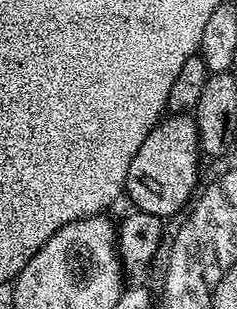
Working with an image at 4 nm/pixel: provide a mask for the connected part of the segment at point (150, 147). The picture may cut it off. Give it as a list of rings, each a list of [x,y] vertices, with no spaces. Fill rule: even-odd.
[[[168,114],[161,118],[150,136],[142,140],[138,156],[128,162],[128,175],[123,189],[132,197],[131,205],[165,220],[181,213],[189,205],[197,189],[196,177],[200,174],[200,158],[202,159],[200,130],[196,126],[195,117],[187,114]]]

